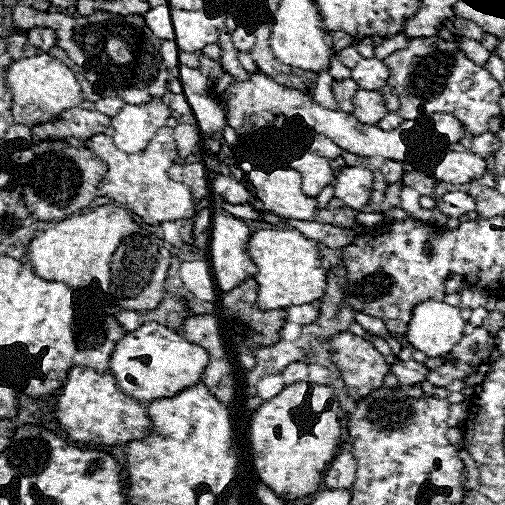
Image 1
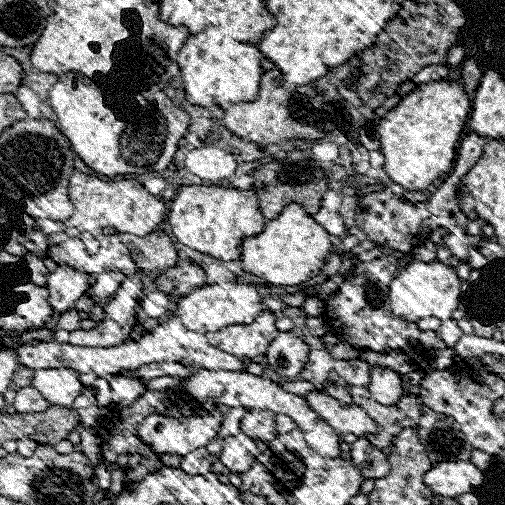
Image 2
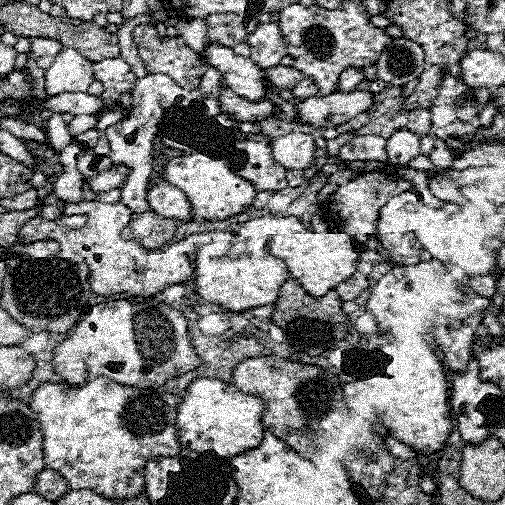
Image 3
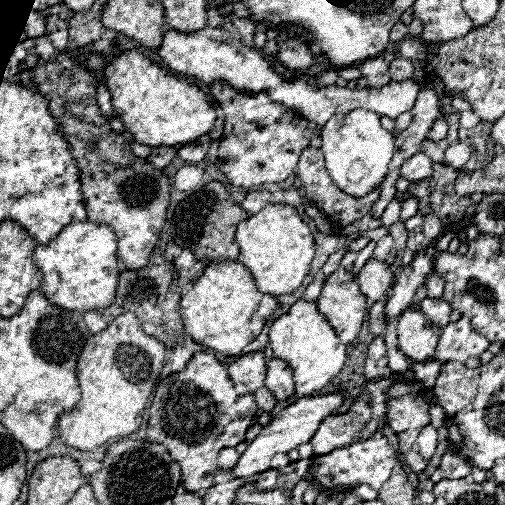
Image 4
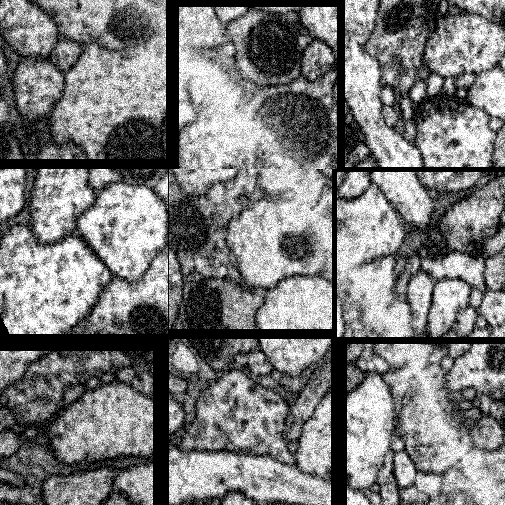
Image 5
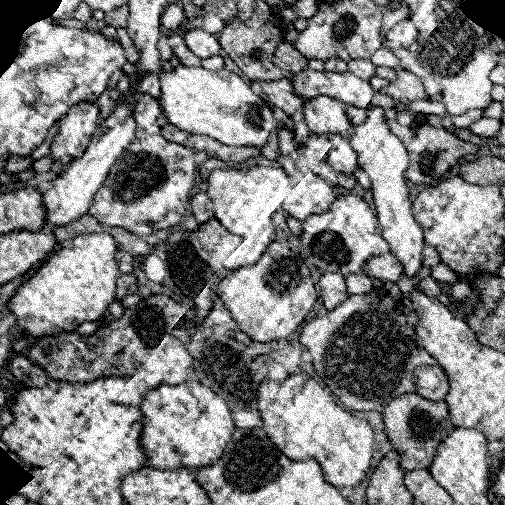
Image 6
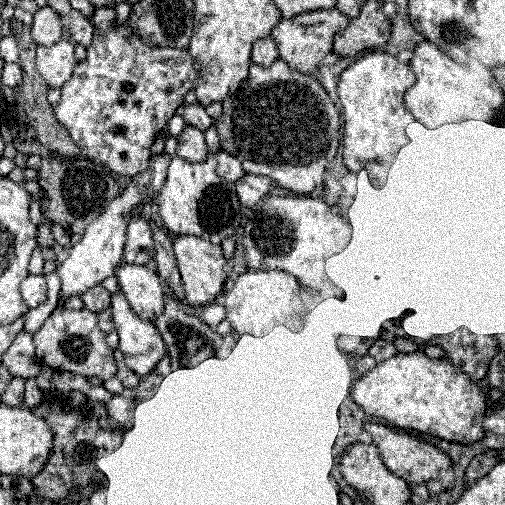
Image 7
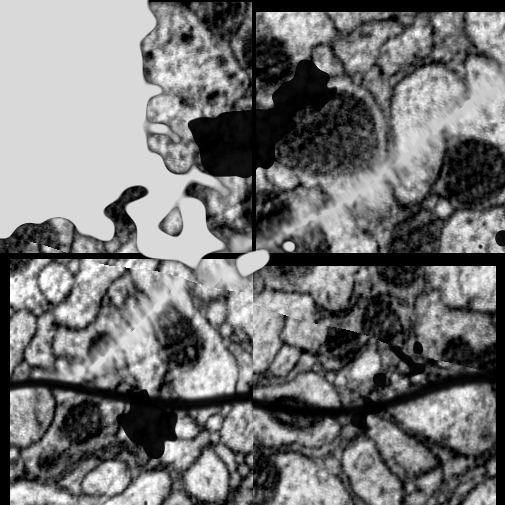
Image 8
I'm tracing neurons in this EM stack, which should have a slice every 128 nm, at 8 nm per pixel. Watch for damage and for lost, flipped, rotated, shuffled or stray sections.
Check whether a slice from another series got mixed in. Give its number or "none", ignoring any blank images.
none

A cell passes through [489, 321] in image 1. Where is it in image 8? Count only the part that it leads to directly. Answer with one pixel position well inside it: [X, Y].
[179, 504]

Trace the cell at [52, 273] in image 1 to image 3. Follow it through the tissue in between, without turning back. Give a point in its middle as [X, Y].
[143, 343]

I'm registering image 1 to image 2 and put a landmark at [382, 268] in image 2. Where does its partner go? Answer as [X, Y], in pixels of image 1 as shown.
[376, 308]

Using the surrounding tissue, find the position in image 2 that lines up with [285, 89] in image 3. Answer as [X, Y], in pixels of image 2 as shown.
[262, 411]

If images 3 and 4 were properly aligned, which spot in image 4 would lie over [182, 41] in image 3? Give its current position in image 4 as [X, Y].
[435, 421]

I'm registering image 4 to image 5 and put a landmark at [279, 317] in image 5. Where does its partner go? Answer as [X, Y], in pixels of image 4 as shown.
[257, 240]

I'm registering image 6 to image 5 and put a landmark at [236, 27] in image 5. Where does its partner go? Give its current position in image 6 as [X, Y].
[412, 462]

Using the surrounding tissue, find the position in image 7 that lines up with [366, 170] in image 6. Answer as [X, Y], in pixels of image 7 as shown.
[130, 233]

